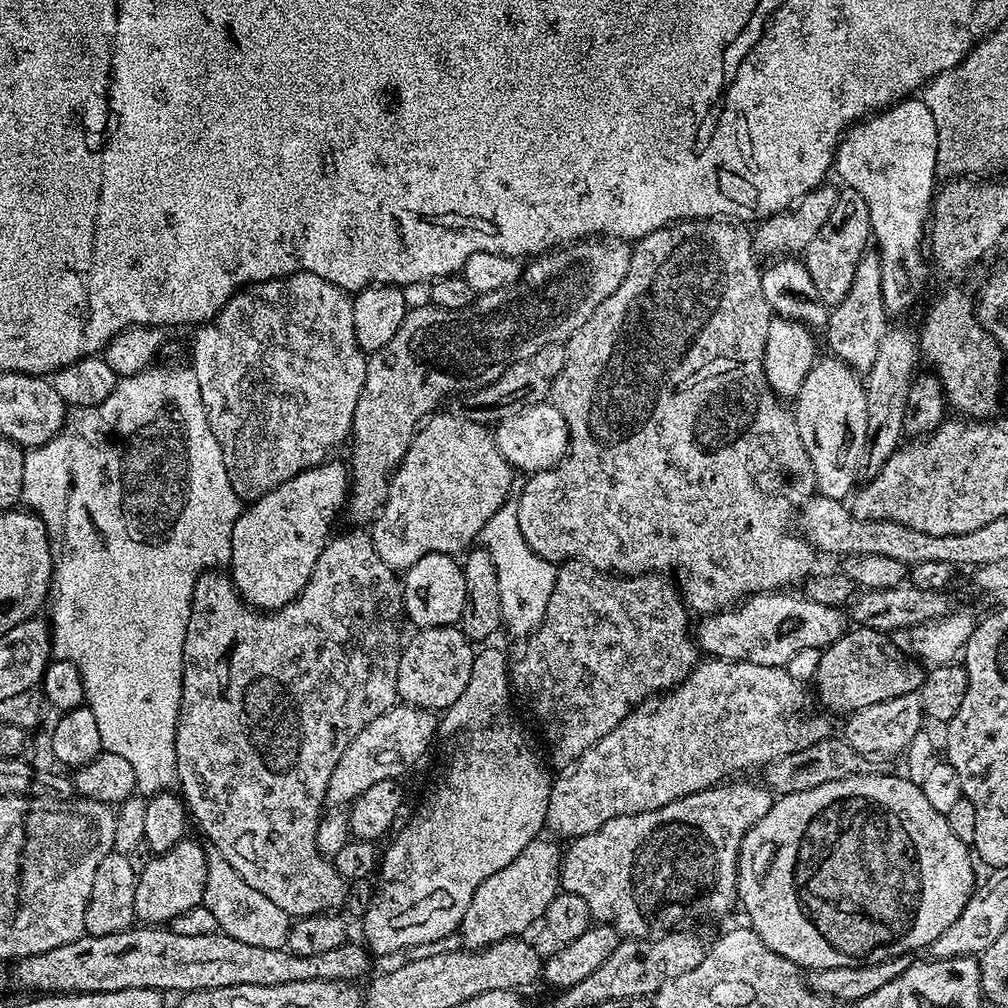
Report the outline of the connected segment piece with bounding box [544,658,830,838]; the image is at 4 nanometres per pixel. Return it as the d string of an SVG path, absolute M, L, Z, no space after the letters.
M708 658L705 661L705 664L704 661L697 663L696 667L692 669L692 673L681 684L677 684L675 688L663 693L655 701L655 704L657 704L653 712L640 712L644 710L632 711L621 724L614 726L614 730L610 730L610 734L606 734L594 746L587 748L577 760L568 765L566 770L559 773L560 777L557 775L553 779L546 818L544 819L547 831L553 837L561 838L560 836L568 836L567 838L575 838L585 836L594 830L598 830L598 826L610 822L610 818L630 816L633 812L645 812L646 810L661 808L683 796L689 796L707 788L715 788L725 778L731 777L728 776L731 772L740 772L743 768L757 767L756 769L759 769L761 766L770 763L771 760L777 760L786 754L794 754L794 750L802 750L806 746L814 746L814 742L829 739L829 717L814 699L809 685L798 678L790 678L787 667L758 666L754 662L721 660L719 658Z

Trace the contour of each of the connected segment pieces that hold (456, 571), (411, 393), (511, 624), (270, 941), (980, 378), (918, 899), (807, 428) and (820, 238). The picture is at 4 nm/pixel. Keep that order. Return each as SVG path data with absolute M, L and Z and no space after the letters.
M447 552L426 554L426 558L418 558L414 566L410 566L402 576L402 591L404 594L403 615L417 629L422 628L451 628L459 625L460 615L466 606L466 578L461 561L455 555Z
M589 238L583 242L573 242L553 251L543 252L529 263L532 264L529 268L527 265L520 283L514 284L510 288L499 288L493 292L477 295L476 301L462 310L451 312L449 308L438 308L435 306L427 306L428 308L414 308L412 306L407 309L397 333L394 334L394 338L391 338L390 342L386 343L386 346L382 346L377 352L373 352L367 357L366 382L362 386L362 394L358 394L358 406L354 406L354 422L352 423L352 434L350 437L350 445L352 444L350 487L346 497L346 513L348 512L349 518L354 523L366 523L365 525L367 525L369 522L375 521L380 509L384 507L384 500L388 496L388 481L392 479L396 465L402 462L402 458L406 454L410 442L416 436L417 429L419 429L421 423L439 409L436 407L447 396L452 396L455 392L464 392L467 388L474 387L473 389L475 389L477 387L476 380L480 380L479 383L481 385L494 382L510 366L531 361L532 356L538 354L538 350L542 350L542 346L547 344L564 344L572 337L574 330L578 330L578 326L582 326L582 322L586 322L586 318L590 318L590 314L594 314L594 310L598 310L598 306L602 306L602 302L606 302L606 298L610 298L610 294L614 294L614 290L618 290L618 286L622 286L622 278L626 276L626 270L629 269L630 258L632 257L631 247L624 242L604 242L608 244L599 244L598 241L599 239Z
M505 500L496 511L494 518L486 522L480 531L479 543L488 549L490 558L494 558L494 570L498 570L498 590L502 594L502 624L512 636L527 638L540 627L554 590L557 565L551 560L542 558L528 544L518 522L516 500Z
M214 847L206 852L208 869L206 870L206 890L204 891L204 905L214 914L219 931L230 938L238 938L238 942L246 942L250 946L266 946L267 948L284 948L288 942L288 932L293 921L286 914L286 910L274 906L270 898L258 894L254 886L242 882L238 870L222 858L222 854Z
M948 292L932 304L918 332L918 352L936 364L935 375L942 385L947 407L964 418L984 422L1000 408L1000 387L1004 384L1005 349L976 319L973 297L964 292Z
M857 774L841 780L826 782L822 786L814 786L814 790L802 790L798 794L781 796L773 803L772 808L742 838L742 846L738 854L738 882L736 894L739 903L744 904L744 912L748 915L747 923L753 932L762 938L774 954L794 962L802 970L814 968L861 968L867 964L877 964L895 956L916 954L919 948L927 949L948 927L962 914L969 896L977 887L976 872L972 869L973 853L969 845L963 844L950 830L950 822L945 813L934 810L926 798L923 787L904 776L864 776Z
M831 354L825 357L817 359L794 397L796 425L798 438L806 446L810 476L816 479L815 491L826 498L847 501L857 487L856 471L866 446L866 390L864 380L851 368Z
M847 186L841 187L839 194L838 202L834 202L834 210L830 210L830 218L826 218L822 230L814 234L814 242L810 242L810 246L806 246L802 253L804 265L810 272L810 279L814 282L820 299L829 306L846 298L850 282L854 282L856 263L864 256L872 235L870 210L862 199L862 194Z

